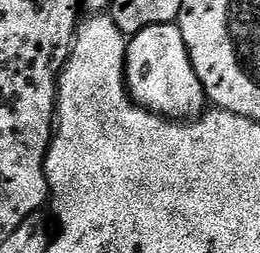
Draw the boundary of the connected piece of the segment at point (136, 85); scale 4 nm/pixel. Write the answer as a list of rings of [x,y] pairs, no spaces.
[[[178,23],[152,25],[130,37],[125,52],[125,83],[131,99],[153,114],[174,120],[198,117],[207,99],[202,82],[190,62]]]

